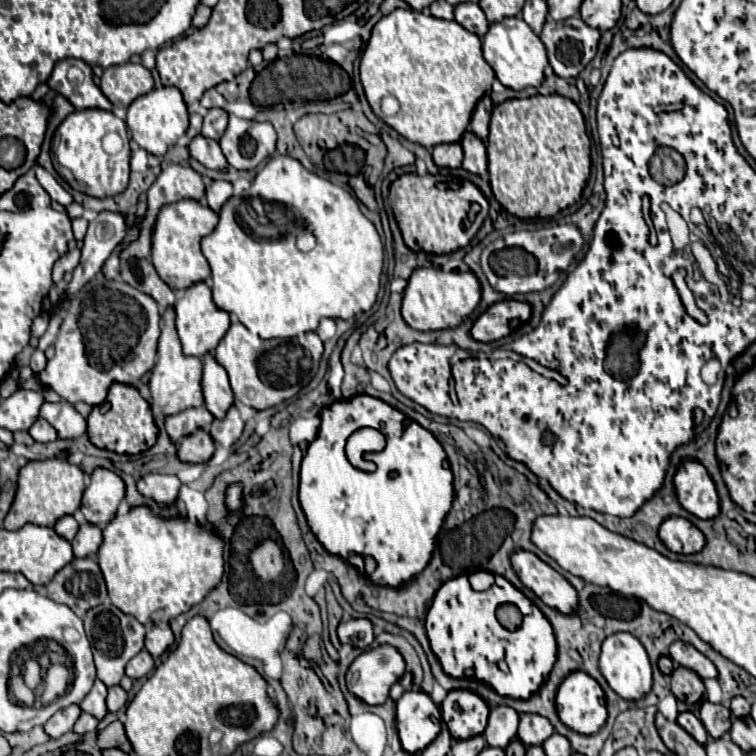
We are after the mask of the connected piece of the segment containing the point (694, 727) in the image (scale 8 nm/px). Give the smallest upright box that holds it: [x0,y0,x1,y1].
[677,711,707,745]

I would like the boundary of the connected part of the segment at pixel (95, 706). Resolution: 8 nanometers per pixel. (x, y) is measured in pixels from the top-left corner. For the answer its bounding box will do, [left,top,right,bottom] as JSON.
[81,679,107,719]

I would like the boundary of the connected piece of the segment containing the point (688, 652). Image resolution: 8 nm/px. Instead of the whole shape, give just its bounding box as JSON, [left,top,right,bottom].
[669,641,717,679]

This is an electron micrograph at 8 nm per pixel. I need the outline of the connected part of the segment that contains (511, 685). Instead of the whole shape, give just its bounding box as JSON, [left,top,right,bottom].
[425,575,557,699]

